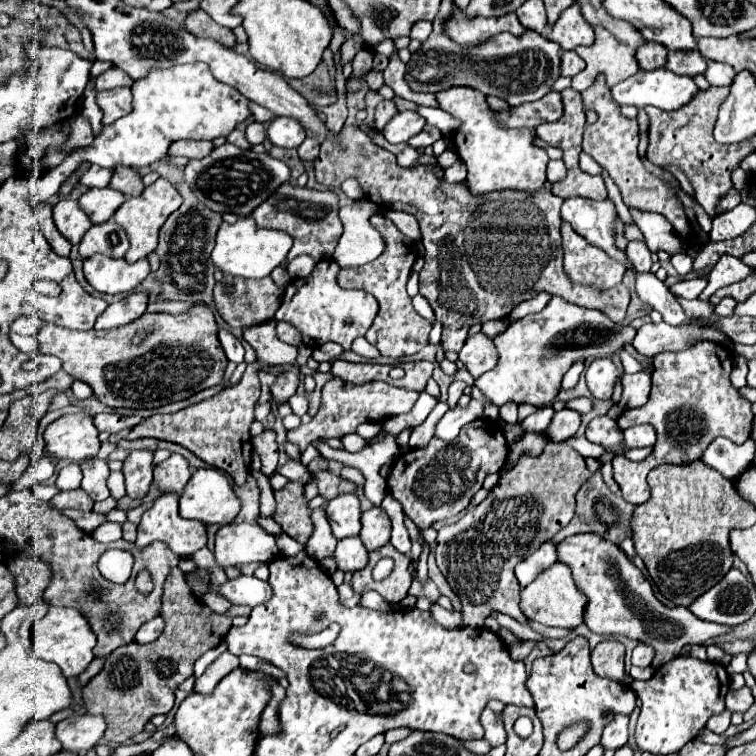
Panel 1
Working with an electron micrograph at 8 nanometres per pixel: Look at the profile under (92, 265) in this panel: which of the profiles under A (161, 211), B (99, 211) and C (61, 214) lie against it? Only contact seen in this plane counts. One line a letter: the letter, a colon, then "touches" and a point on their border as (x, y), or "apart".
A: touches (134, 261)
B: apart
C: apart

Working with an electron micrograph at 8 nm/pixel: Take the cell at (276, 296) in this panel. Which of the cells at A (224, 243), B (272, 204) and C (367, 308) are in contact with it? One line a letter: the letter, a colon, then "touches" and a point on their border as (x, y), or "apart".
A: touches (246, 277)
B: apart
C: touches (280, 304)

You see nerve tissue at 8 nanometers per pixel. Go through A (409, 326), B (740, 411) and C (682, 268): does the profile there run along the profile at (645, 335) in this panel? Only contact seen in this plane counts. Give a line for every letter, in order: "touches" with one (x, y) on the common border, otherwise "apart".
A: apart
B: touches (691, 345)
C: apart

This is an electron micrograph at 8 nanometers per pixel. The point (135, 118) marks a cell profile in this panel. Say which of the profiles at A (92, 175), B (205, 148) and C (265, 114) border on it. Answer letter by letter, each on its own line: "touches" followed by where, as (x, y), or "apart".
A: touches (101, 166)
B: touches (187, 139)
C: touches (249, 110)

